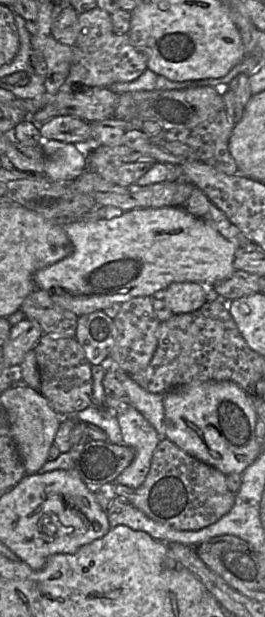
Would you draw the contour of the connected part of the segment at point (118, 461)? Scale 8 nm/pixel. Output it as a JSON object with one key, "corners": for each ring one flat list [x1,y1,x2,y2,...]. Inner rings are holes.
{"corners":[[90,440,80,452,75,469,94,492,104,484,115,483,134,458,133,448,105,441]]}

